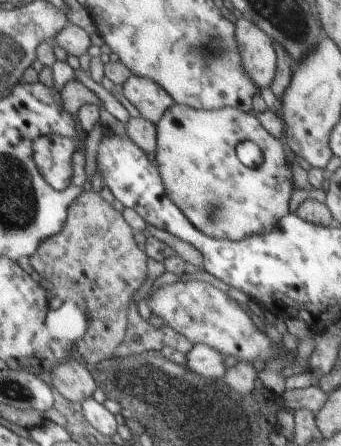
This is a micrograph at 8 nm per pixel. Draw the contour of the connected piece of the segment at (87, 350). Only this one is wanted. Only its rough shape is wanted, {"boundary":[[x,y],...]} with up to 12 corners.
{"boundary":[[94,190],[66,211],[32,267],[63,301],[80,295],[84,363],[125,339],[148,256]]}

